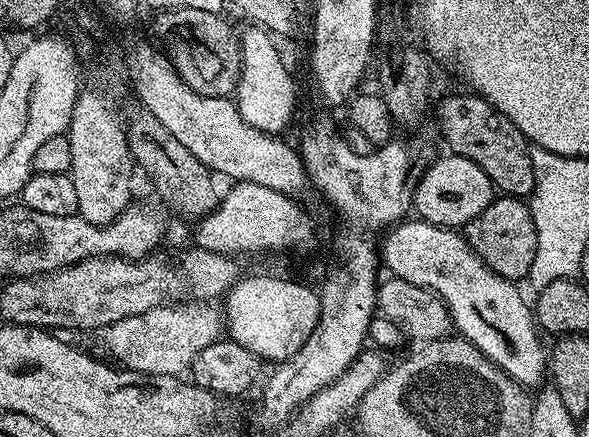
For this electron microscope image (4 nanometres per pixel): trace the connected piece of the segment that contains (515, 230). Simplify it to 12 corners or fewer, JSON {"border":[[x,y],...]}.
{"border":[[498,196],[463,226],[491,271],[517,283],[536,255],[524,200]]}

